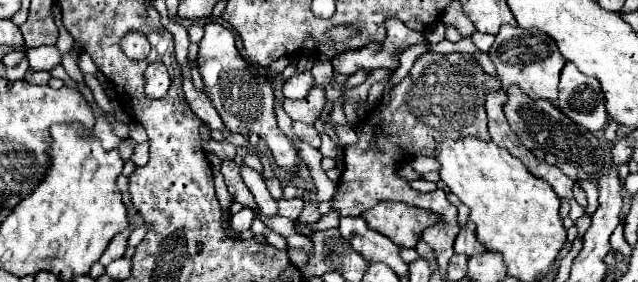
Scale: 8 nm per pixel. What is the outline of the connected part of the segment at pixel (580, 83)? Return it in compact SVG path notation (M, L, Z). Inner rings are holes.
M566 63L560 75L558 109L588 131L604 129L608 123L600 83L572 63Z

